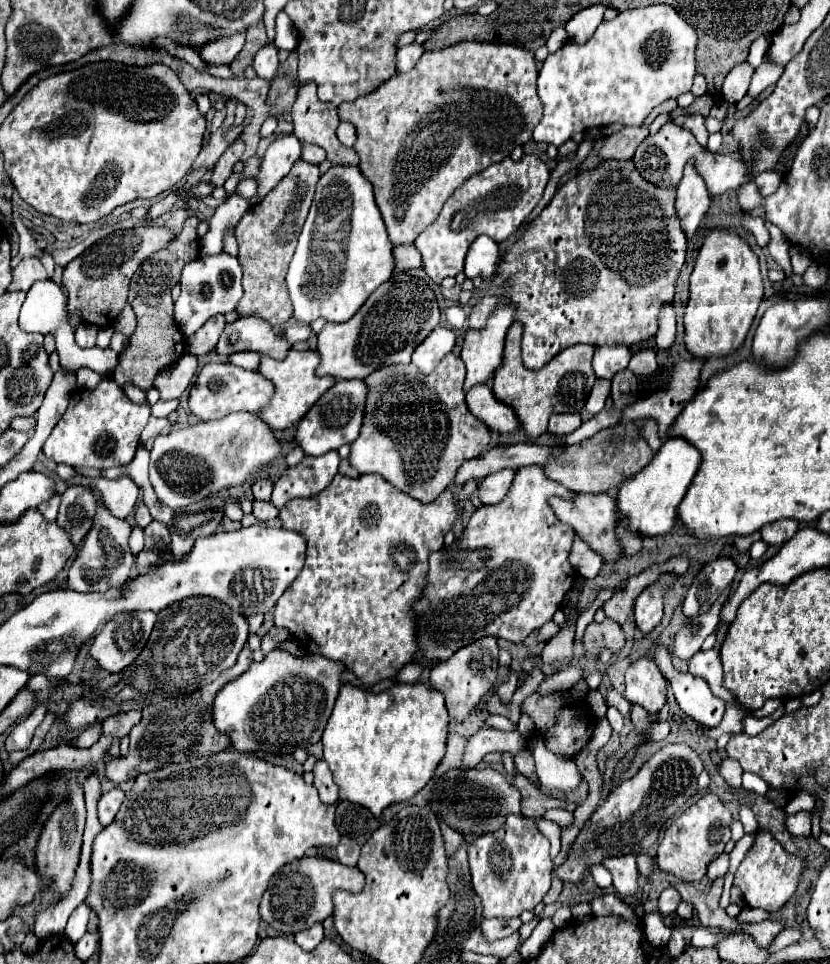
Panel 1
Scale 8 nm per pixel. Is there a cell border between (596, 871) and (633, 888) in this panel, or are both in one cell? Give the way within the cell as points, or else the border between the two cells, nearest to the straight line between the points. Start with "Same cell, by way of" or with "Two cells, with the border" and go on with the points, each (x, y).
Two cells, with the border (603, 865), (612, 874), (613, 887)

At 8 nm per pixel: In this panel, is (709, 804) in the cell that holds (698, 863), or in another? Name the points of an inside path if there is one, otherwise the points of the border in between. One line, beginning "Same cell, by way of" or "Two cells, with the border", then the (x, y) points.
Same cell, by way of (701, 834)

